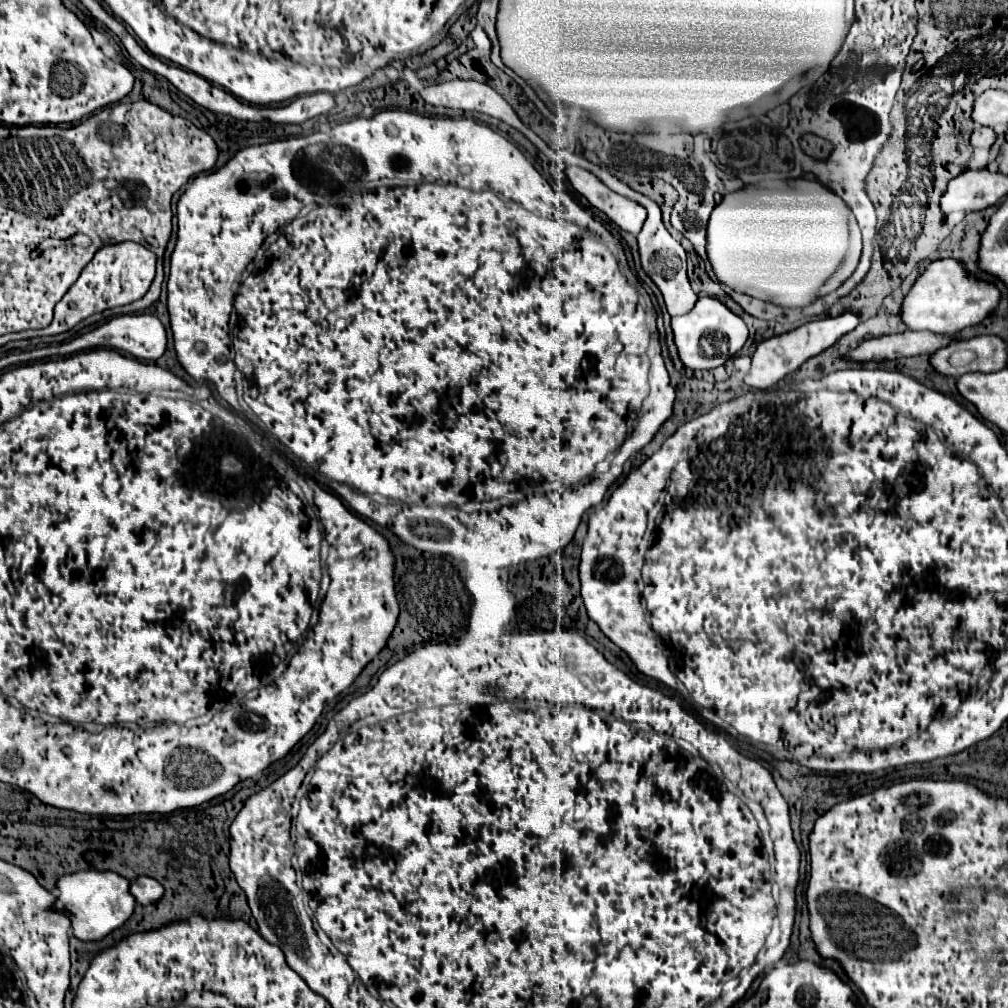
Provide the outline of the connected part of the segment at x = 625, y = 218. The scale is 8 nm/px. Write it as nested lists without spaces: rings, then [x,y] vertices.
[[[567,166],[565,174],[571,182],[571,186],[583,194],[591,206],[601,210],[609,216],[619,228],[625,232],[637,234],[645,222],[645,208],[629,198],[623,198],[609,190],[601,180],[597,180],[591,172],[579,168],[579,166]]]

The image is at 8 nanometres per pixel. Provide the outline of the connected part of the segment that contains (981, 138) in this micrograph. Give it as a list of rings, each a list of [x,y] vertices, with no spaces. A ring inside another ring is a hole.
[[[975,126],[969,142],[971,142],[973,148],[977,148],[977,146],[991,148],[991,144],[995,142],[995,132],[991,128],[987,128],[987,126]]]

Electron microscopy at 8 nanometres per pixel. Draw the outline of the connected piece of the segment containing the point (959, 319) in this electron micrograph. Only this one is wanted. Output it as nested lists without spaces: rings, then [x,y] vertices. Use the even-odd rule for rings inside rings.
[[[935,260],[915,280],[901,304],[901,320],[909,330],[931,330],[935,334],[955,334],[979,324],[999,304],[999,290],[987,282],[971,280],[957,260]]]

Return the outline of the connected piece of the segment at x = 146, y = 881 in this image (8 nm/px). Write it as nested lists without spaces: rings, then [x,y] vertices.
[[[139,876],[137,880],[131,882],[131,894],[135,896],[137,904],[147,906],[147,904],[155,904],[163,898],[163,886],[149,876]]]

